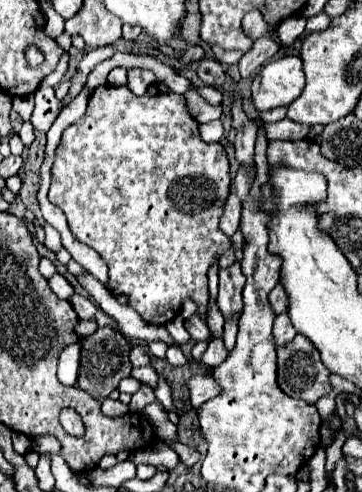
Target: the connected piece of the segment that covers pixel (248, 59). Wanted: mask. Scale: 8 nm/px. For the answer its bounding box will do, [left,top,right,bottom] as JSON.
[239,37,279,77]

